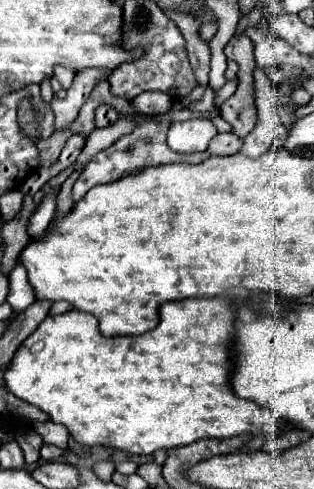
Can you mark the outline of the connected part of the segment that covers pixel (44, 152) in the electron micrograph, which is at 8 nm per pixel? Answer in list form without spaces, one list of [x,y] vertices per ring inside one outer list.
[[[68,129],[68,131],[56,131],[56,133],[52,133],[52,137],[40,141],[40,143],[36,145],[36,147],[38,147],[40,167],[50,167],[50,165],[58,159],[58,155],[60,155],[60,151],[62,151],[62,147],[64,147],[64,143],[66,143],[66,139],[68,139],[70,135],[72,135],[70,129]]]

